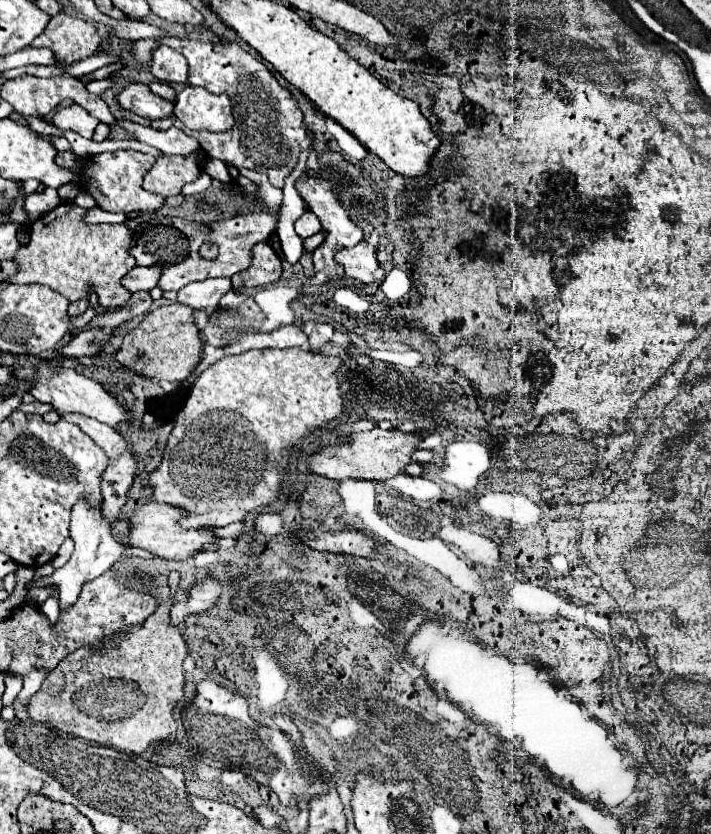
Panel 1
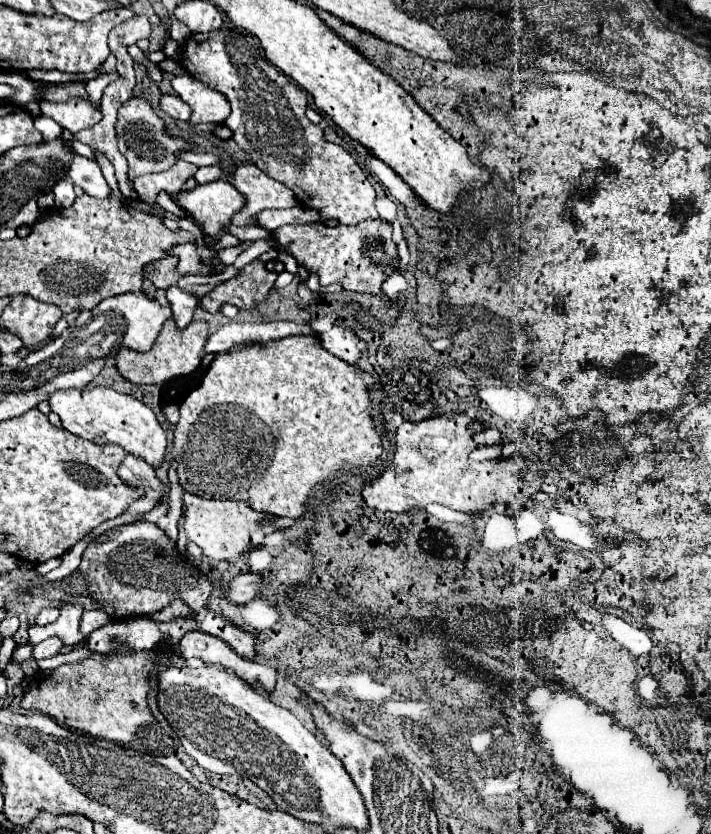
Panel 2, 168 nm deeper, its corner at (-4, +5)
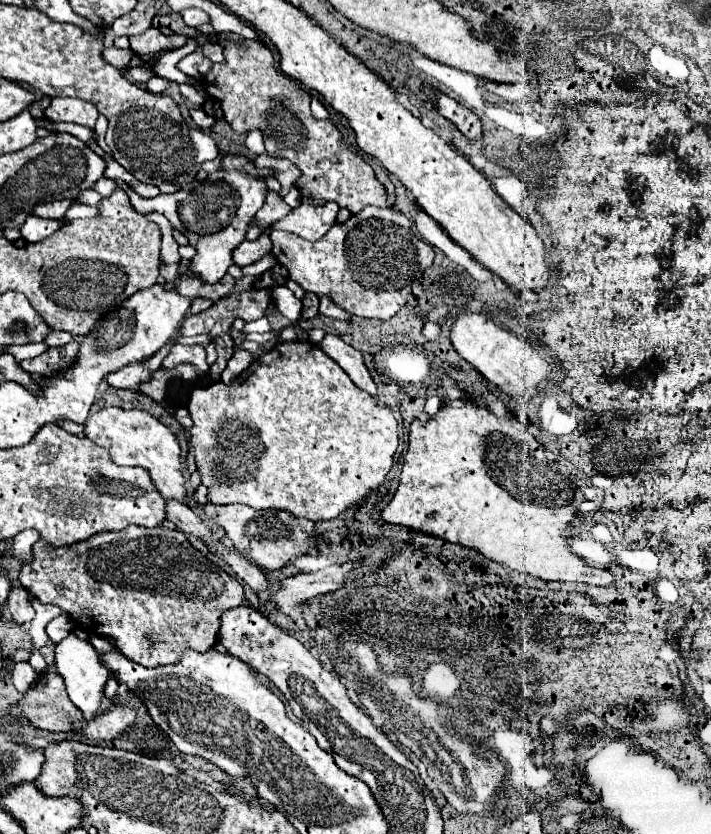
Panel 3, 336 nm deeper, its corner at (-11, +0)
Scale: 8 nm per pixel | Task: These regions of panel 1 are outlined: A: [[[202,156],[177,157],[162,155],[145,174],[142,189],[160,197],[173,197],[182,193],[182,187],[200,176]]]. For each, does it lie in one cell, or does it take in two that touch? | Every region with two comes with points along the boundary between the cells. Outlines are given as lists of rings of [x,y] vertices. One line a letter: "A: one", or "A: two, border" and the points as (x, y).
A: one

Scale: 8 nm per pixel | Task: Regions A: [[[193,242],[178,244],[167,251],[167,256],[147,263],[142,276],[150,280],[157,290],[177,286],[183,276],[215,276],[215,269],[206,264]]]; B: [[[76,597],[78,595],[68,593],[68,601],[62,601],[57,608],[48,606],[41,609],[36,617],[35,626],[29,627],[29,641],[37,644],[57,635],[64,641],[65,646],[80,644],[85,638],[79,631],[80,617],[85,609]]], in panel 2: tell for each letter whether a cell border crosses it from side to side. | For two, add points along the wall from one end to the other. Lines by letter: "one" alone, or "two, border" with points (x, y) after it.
A: two, border (168, 255), (173, 255), (177, 259), (175, 268), (182, 276)
B: two, border (57, 608), (58, 615), (52, 622), (35, 626)

